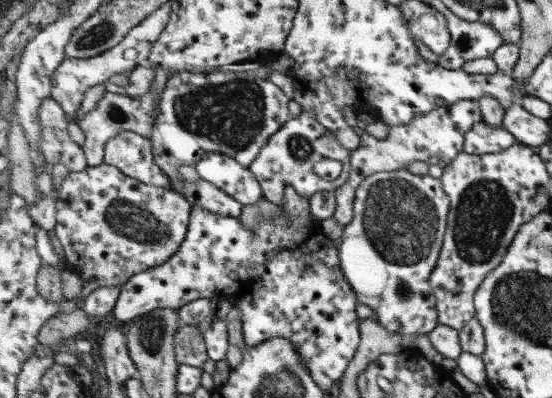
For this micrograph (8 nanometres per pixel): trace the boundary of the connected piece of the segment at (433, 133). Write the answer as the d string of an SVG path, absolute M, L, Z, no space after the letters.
M468 99L414 117L406 126L392 126L388 138L382 140L364 132L361 135L362 145L351 152L350 179L335 192L338 207L333 217L345 226L350 224L355 214L355 202L360 184L378 172L403 170L416 161L438 165L444 170L448 164L452 164L460 154L465 152L467 133L477 123L482 122L484 120L479 101Z

